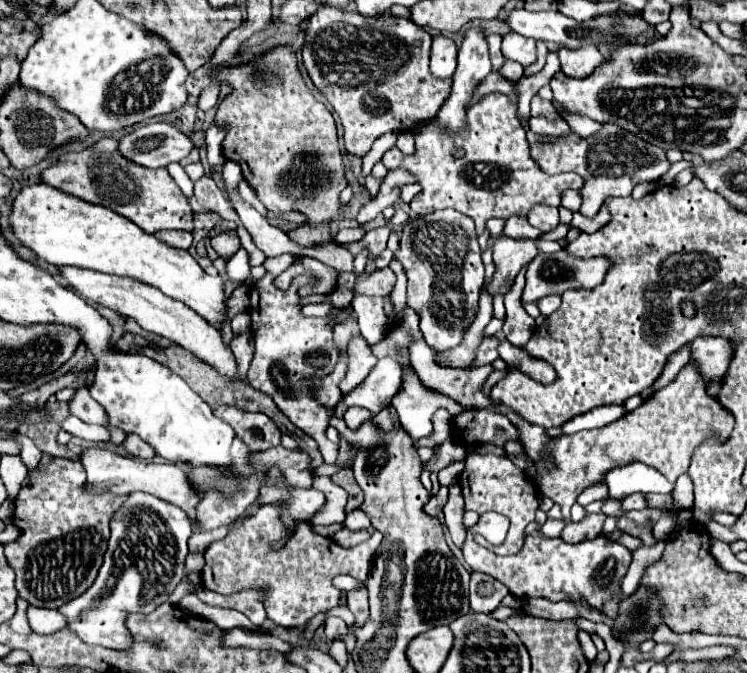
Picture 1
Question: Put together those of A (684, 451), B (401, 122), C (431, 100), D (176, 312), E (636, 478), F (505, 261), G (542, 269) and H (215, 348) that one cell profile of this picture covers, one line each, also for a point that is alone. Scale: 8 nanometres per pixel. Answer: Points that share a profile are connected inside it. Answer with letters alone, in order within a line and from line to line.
A
B C
D H
E
F
G

